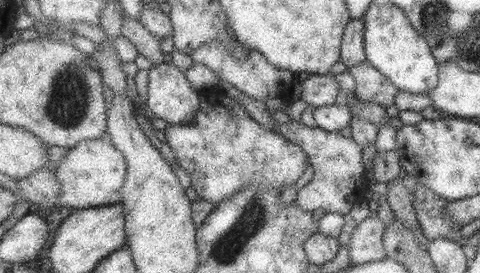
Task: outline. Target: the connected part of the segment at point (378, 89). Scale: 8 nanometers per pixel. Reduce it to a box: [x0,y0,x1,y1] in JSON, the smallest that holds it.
[347,61,398,106]

